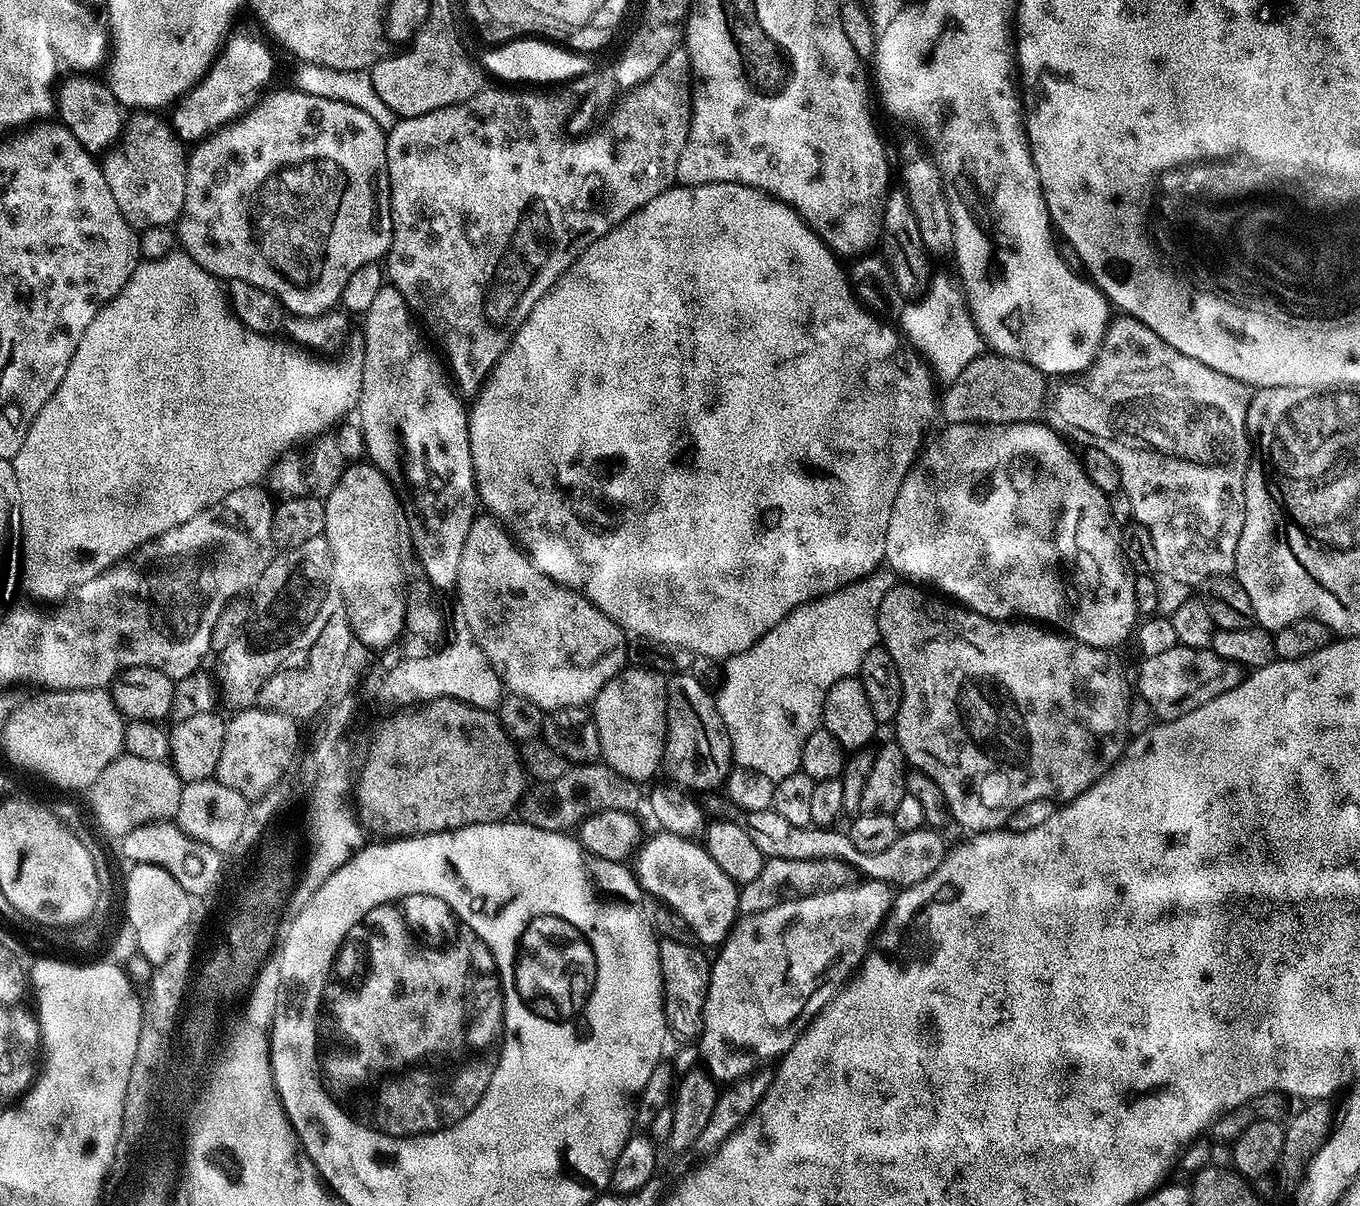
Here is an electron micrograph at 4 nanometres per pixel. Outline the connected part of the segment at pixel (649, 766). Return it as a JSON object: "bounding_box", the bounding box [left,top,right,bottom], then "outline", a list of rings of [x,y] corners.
{"bounding_box":[590,666,668,782],"outline":[[[628,666],[602,690],[590,705],[598,726],[598,742],[603,763],[618,774],[637,782],[645,782],[664,763],[664,733],[668,715],[668,682],[661,673],[643,666]]]}

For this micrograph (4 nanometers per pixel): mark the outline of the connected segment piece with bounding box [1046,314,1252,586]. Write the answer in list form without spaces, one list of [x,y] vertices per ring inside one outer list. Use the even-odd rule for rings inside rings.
[[[1117,315],[1109,323],[1104,333],[1104,341],[1095,364],[1087,372],[1081,372],[1071,378],[1064,378],[1060,384],[1051,389],[1046,405],[1046,423],[1049,428],[1060,433],[1061,437],[1075,442],[1084,448],[1103,450],[1110,457],[1110,462],[1118,466],[1120,471],[1120,487],[1130,498],[1132,519],[1150,532],[1151,541],[1158,550],[1159,571],[1169,580],[1177,580],[1189,586],[1199,586],[1204,580],[1215,576],[1230,576],[1236,571],[1236,555],[1238,554],[1238,538],[1242,538],[1244,525],[1244,479],[1250,459],[1250,441],[1246,428],[1246,414],[1252,401],[1249,385],[1238,382],[1226,374],[1218,374],[1218,370],[1210,370],[1210,366],[1202,366],[1198,358],[1186,358],[1174,346],[1162,342],[1150,326],[1138,322],[1133,316]]]

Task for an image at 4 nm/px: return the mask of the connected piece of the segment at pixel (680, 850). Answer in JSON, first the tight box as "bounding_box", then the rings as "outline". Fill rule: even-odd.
{"bounding_box":[634,830,740,946],"outline":[[[663,830],[657,831],[657,833],[657,836],[652,836],[649,840],[647,837],[635,853],[634,875],[637,883],[647,895],[649,892],[654,899],[661,900],[669,913],[680,916],[682,922],[693,932],[695,939],[701,945],[719,946],[723,944],[728,935],[732,933],[732,927],[736,925],[738,919],[740,888],[726,874],[722,874],[718,862],[714,862],[714,858],[710,858],[710,854],[704,849],[703,843],[686,836],[675,836]]]}

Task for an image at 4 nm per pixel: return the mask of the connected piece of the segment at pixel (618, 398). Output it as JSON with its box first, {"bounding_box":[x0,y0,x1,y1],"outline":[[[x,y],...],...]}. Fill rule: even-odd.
{"bounding_box":[468,184,938,662],"outline":[[[694,184],[691,186],[673,186],[668,188],[658,198],[646,202],[630,218],[626,218],[615,228],[609,230],[598,242],[594,242],[581,256],[564,271],[562,278],[546,295],[530,310],[526,322],[516,332],[516,337],[504,351],[499,363],[495,365],[489,380],[478,394],[475,408],[473,406],[468,418],[468,433],[470,434],[470,454],[474,462],[476,475],[476,494],[481,505],[484,504],[491,515],[499,518],[509,532],[529,550],[550,579],[565,588],[573,588],[580,592],[606,618],[610,618],[625,633],[632,636],[645,636],[658,642],[674,642],[678,646],[686,646],[686,650],[695,652],[697,657],[709,656],[712,660],[723,662],[729,656],[742,654],[742,650],[752,648],[786,614],[790,614],[798,606],[816,600],[820,596],[830,594],[839,588],[845,588],[863,576],[877,571],[885,563],[886,530],[890,522],[890,510],[894,510],[894,498],[902,490],[904,479],[911,471],[912,465],[918,459],[918,453],[925,439],[924,431],[938,420],[938,388],[932,385],[934,372],[920,352],[902,339],[901,333],[891,323],[885,322],[876,313],[871,312],[861,303],[852,287],[849,273],[840,264],[835,252],[825,244],[824,239],[805,224],[789,204],[773,200],[757,188],[747,188],[744,184]]]}

